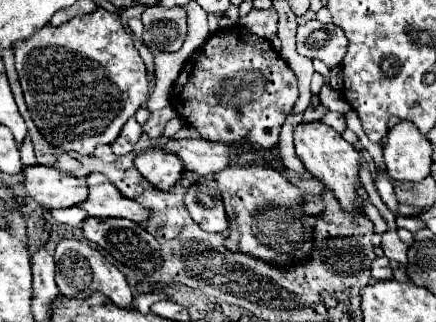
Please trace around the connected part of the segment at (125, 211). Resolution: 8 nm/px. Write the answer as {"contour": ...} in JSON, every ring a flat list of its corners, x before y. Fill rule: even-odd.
{"contour":[[92,173,86,177,86,181,90,183,90,199,86,199,86,203,80,203,80,207,88,211,90,217,122,217,134,223,148,221,150,209,124,197,118,187,112,185,110,179,102,173]]}

